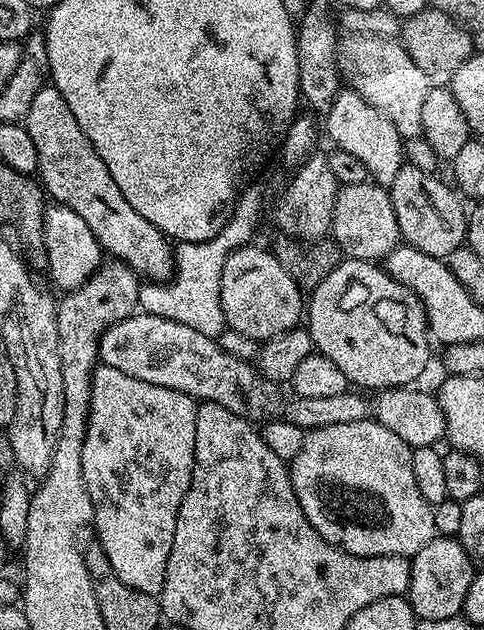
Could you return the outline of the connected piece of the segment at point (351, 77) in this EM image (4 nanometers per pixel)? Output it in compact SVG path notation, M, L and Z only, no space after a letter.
M341 34L336 44L336 70L351 90L390 117L401 139L421 138L422 105L426 102L430 76L410 61L410 53L399 41L380 35Z

